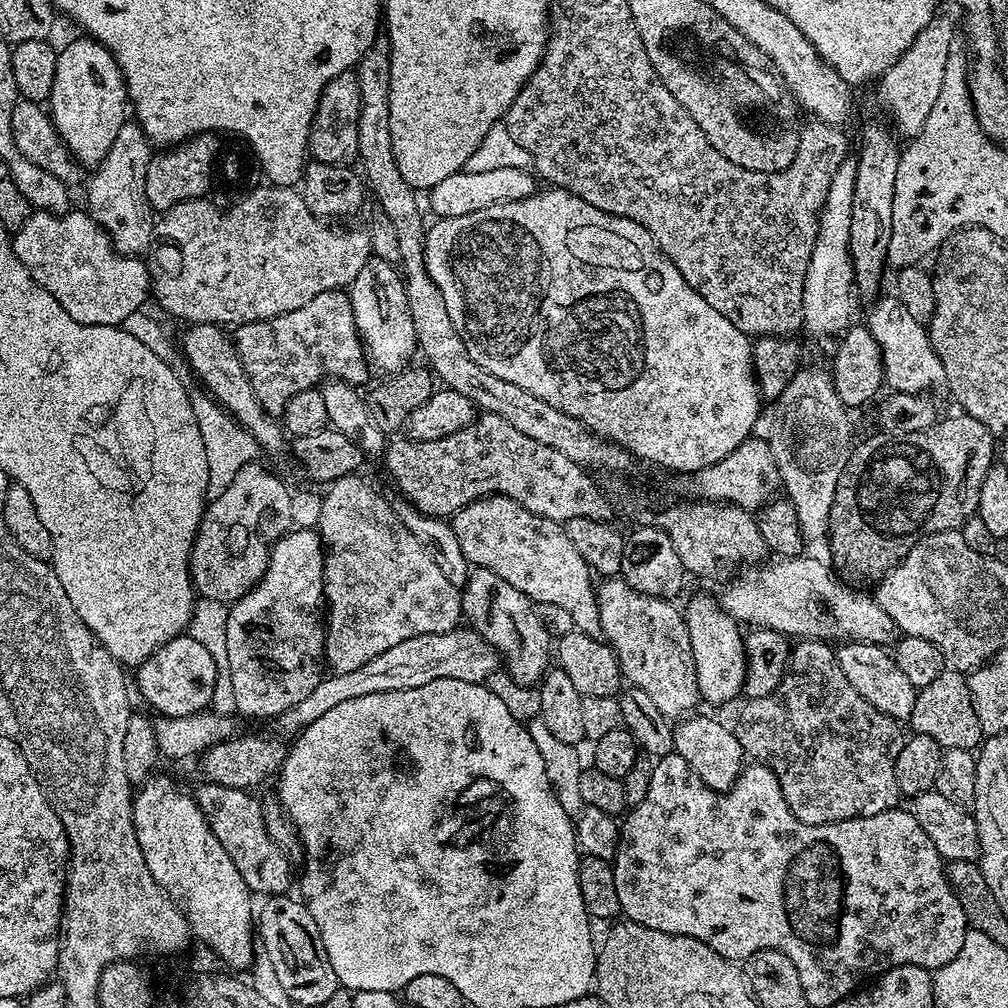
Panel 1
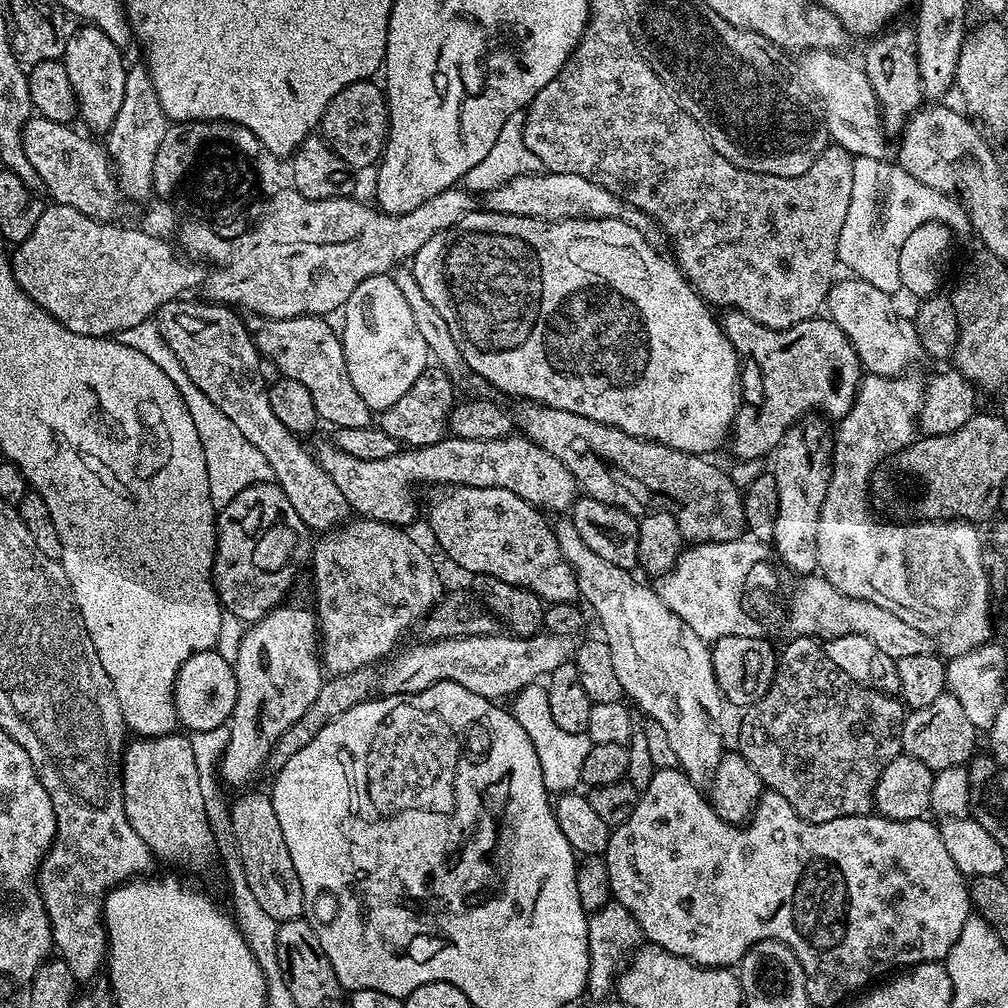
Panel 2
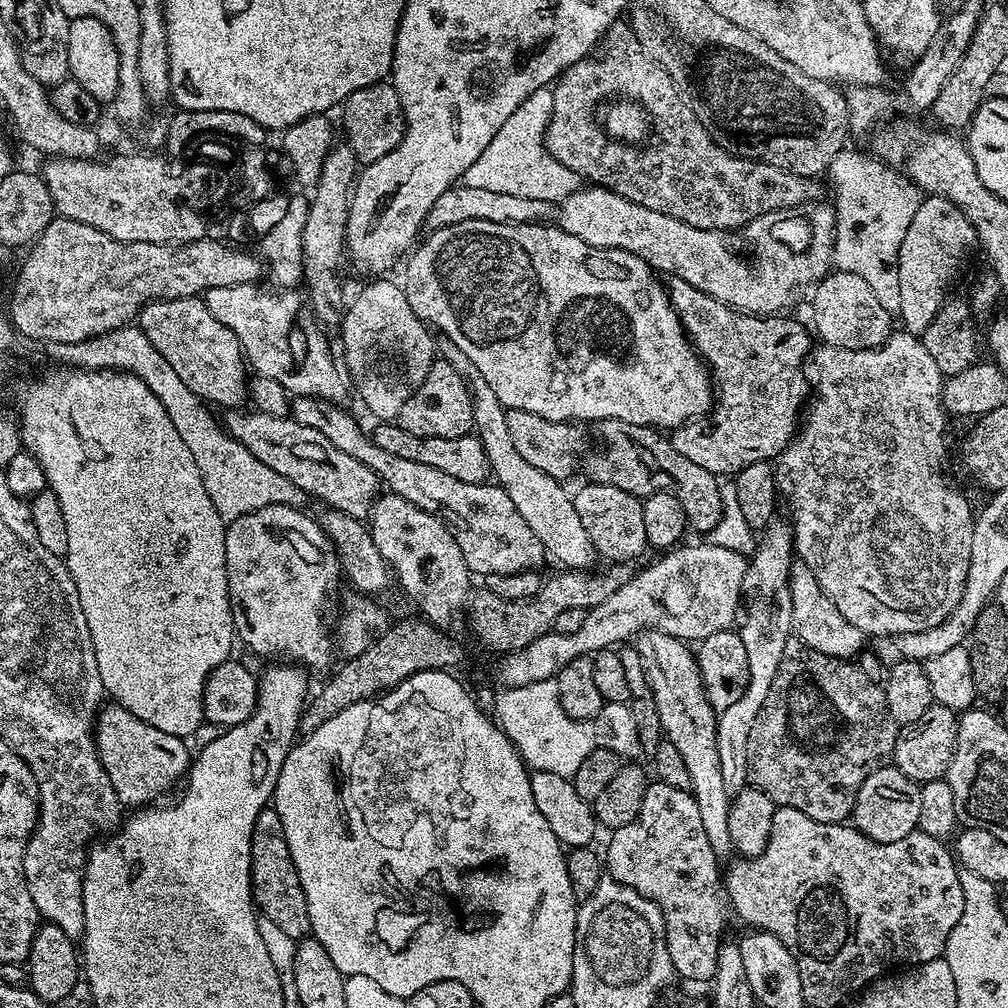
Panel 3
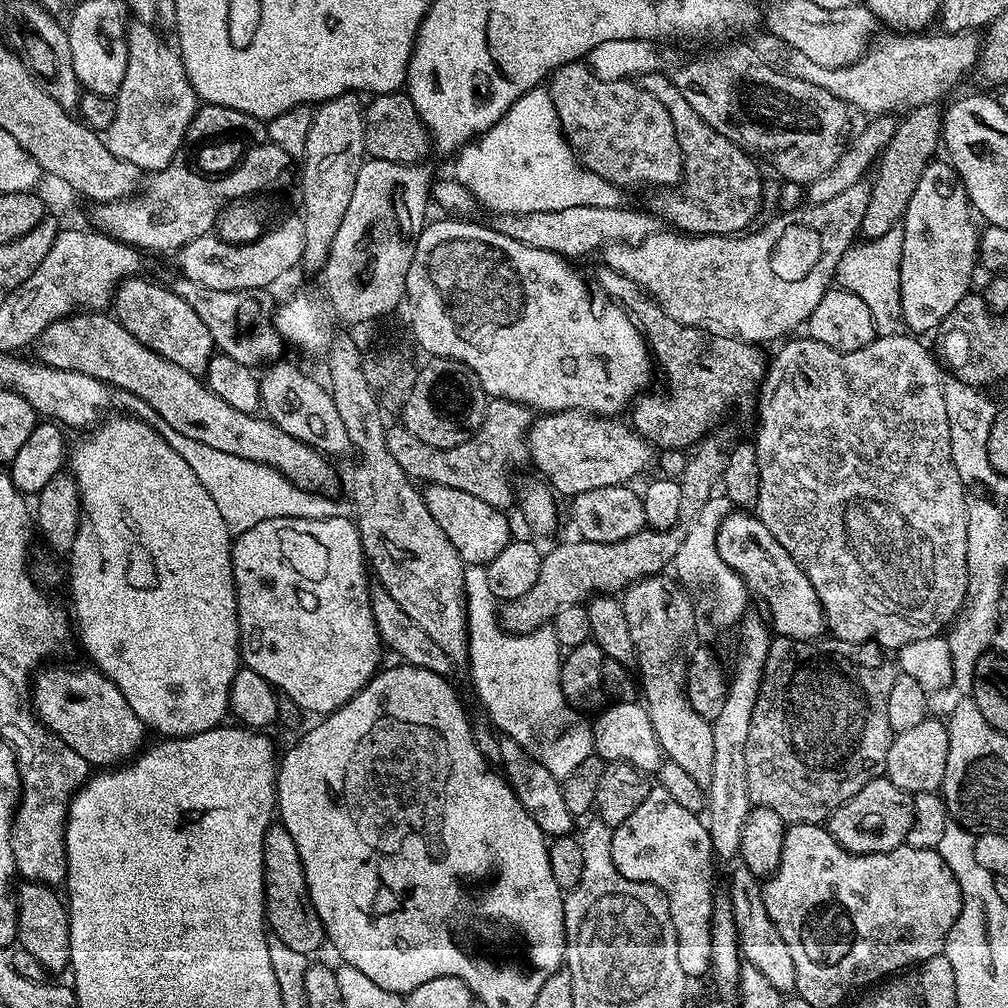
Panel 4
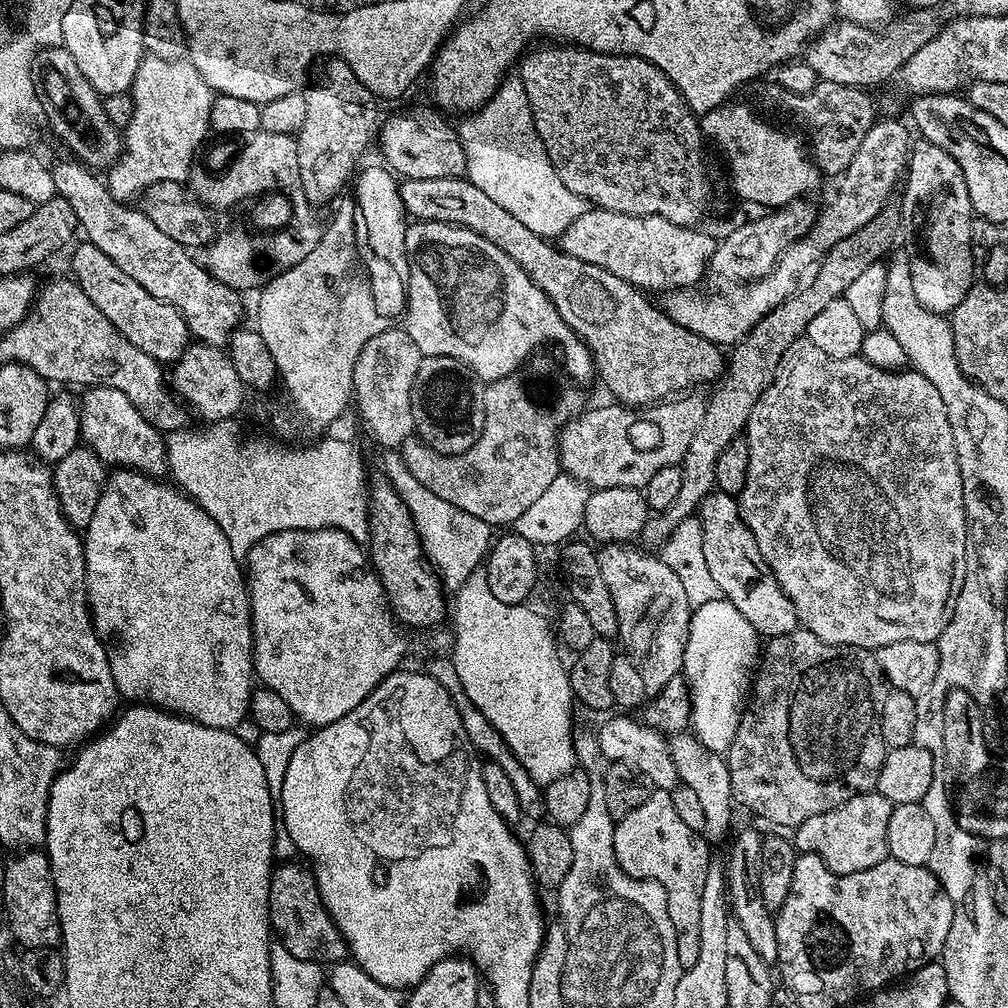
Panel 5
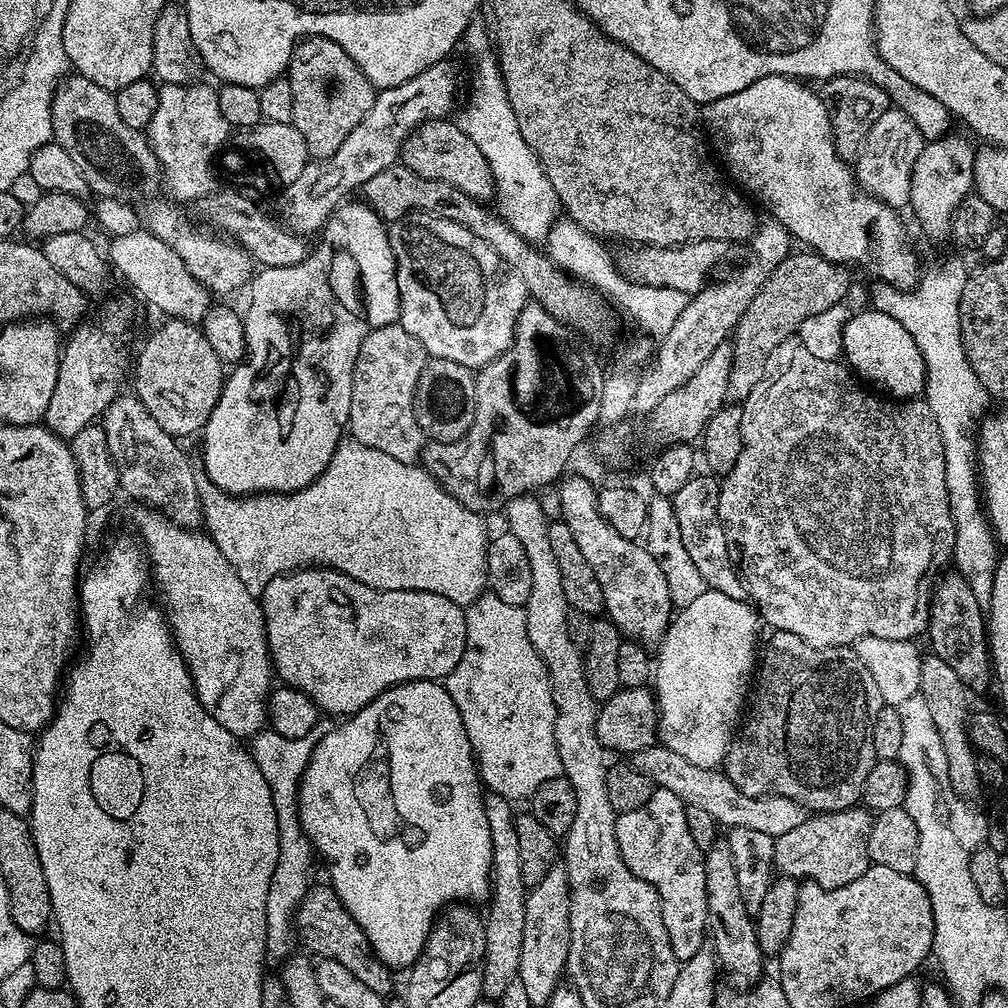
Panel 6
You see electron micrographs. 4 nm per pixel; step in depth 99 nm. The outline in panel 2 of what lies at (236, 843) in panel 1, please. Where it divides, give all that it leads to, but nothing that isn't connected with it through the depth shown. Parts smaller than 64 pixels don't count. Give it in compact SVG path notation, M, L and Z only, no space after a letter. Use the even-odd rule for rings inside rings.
M267 791L248 792L231 801L230 811L246 882L258 898L259 905L276 921L301 919L304 916L302 882L298 882L298 873L294 870L286 838L282 838L282 826L278 823L271 795Z

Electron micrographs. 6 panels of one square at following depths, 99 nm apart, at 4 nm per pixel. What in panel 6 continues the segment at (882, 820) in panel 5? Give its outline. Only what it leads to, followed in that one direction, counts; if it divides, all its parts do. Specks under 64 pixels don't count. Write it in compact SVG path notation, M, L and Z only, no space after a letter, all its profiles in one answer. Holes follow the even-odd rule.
M864 806L809 815L802 826L794 826L794 830L786 830L786 834L775 837L775 871L780 876L791 876L797 882L811 882L823 888L837 888L854 882L854 878L870 866L868 839L873 819L873 813Z

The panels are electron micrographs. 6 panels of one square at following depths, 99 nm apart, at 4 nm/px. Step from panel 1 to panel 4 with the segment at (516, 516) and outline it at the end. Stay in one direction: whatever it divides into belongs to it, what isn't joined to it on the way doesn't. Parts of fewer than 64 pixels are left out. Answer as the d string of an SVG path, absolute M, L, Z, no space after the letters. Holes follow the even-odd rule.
M281 358L269 363L259 373L260 407L263 415L272 421L274 426L286 430L290 438L298 438L298 442L309 444L317 452L329 457L344 456L353 451L350 434L346 434L346 426L338 410L334 406L331 391L323 383L320 384L312 376L307 376L300 368L287 364ZM427 485L422 492L424 505L434 514L434 522L442 526L446 538L458 550L460 559L465 565L488 565L513 539L514 532L508 525L505 513L499 508L492 508L488 502L482 502L482 498L474 498L474 494L466 494L466 490L454 490L452 486Z

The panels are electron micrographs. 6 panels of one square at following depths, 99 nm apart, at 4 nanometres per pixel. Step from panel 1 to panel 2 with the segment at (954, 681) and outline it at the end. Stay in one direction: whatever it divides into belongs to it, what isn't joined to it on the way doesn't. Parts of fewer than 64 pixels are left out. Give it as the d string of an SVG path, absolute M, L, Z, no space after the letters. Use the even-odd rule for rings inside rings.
M945 690L941 696L934 698L934 702L930 702L930 706L913 708L905 715L900 747L907 755L918 758L918 762L926 762L926 766L937 773L967 765L977 751L976 736L978 729L970 718L966 718L962 702Z

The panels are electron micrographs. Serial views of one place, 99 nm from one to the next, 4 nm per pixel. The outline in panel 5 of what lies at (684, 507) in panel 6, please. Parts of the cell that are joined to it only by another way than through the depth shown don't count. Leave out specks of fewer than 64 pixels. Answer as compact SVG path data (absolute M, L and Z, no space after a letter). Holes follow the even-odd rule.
M713 490L701 502L698 519L702 528L706 567L714 582L718 582L721 597L730 601L746 617L746 622L750 622L750 626L754 626L754 630L764 638L793 632L798 626L794 606L780 588L780 583L772 577L772 571L758 550L758 542L754 542L754 534L750 534L741 520L737 497Z

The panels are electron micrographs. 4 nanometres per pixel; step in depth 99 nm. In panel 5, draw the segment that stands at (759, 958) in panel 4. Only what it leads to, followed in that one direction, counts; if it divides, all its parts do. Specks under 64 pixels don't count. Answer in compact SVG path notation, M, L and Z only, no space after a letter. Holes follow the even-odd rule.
M744 828L732 840L732 857L726 860L728 877L728 902L731 919L742 926L746 938L750 938L750 946L770 966L778 961L778 938L776 937L776 921L769 912L766 902L762 902L760 889L760 851L764 836L756 828Z

